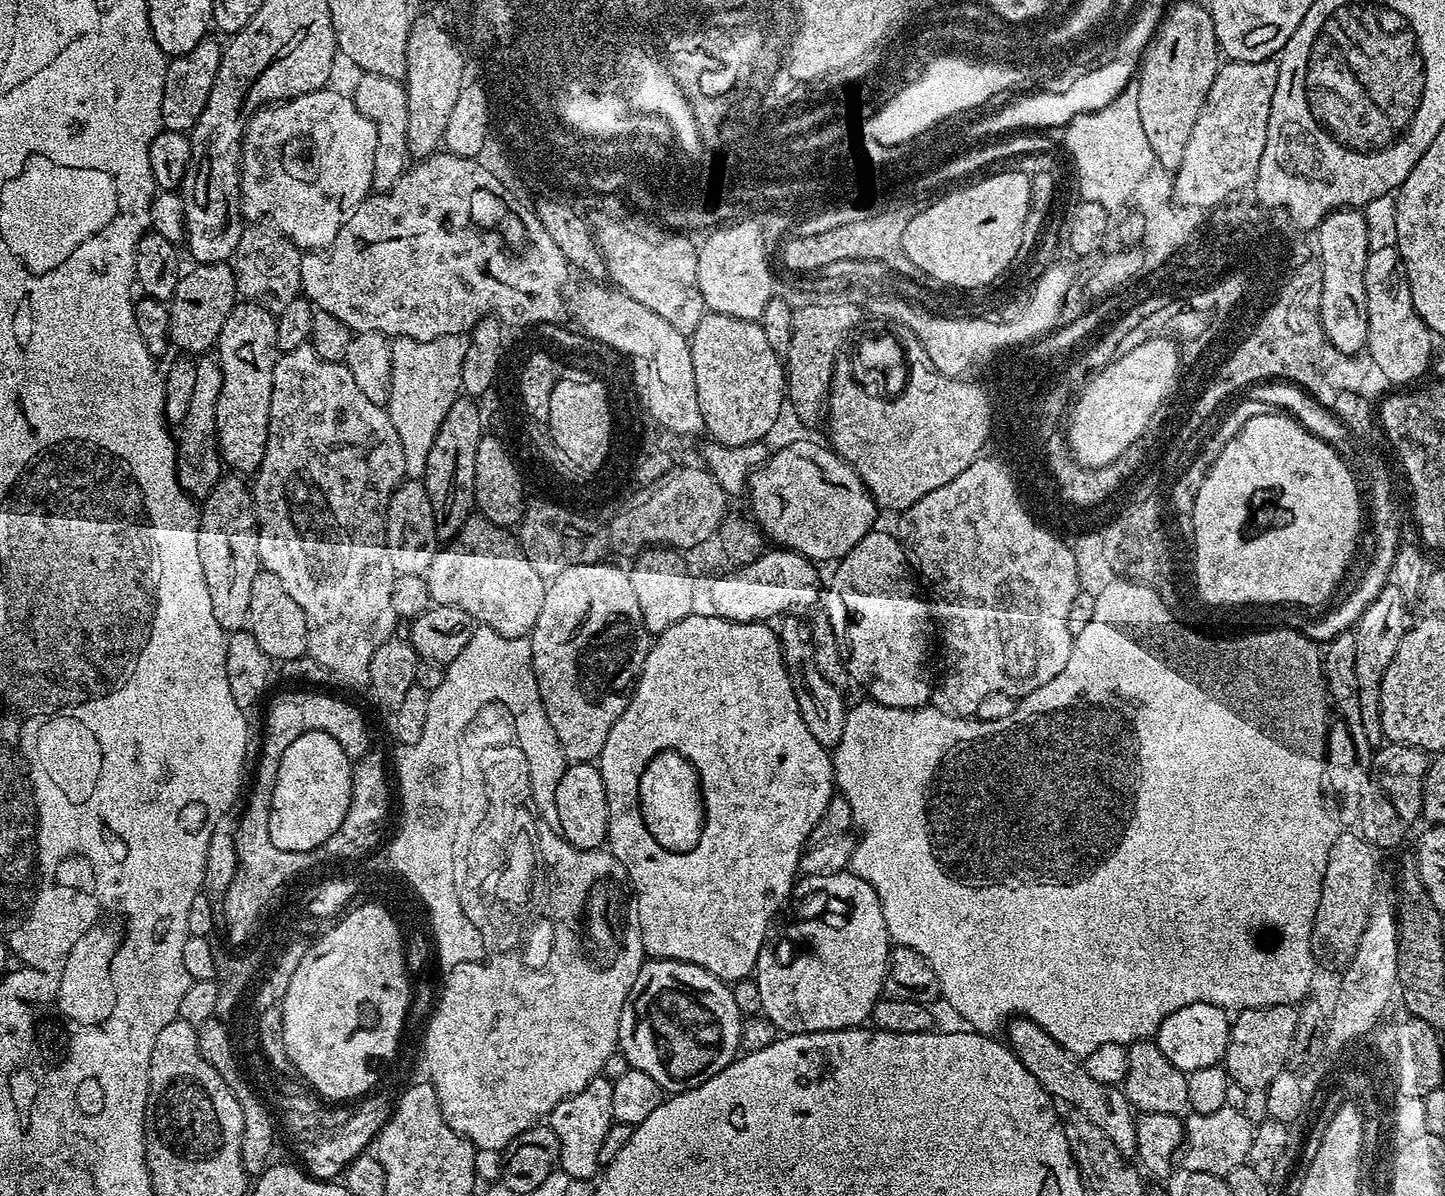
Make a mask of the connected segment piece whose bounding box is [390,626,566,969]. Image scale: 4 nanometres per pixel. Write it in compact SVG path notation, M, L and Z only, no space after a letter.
M483 626L477 627L473 631L470 642L466 642L466 650L462 650L462 654L458 654L458 658L454 658L454 662L450 662L444 668L443 680L438 687L431 689L429 693L429 707L426 710L425 727L422 729L422 735L418 738L418 742L407 745L403 752L398 766L396 768L396 780L394 776L394 784L400 787L400 825L396 828L396 835L391 837L391 842L395 845L396 864L408 876L419 896L419 903L426 909L428 907L428 920L432 923L431 939L434 941L434 952L440 955L440 960L444 963L445 969L458 966L462 962L476 962L484 960L484 944L481 935L476 935L476 929L473 924L468 924L461 910L458 907L458 898L460 898L460 884L466 882L466 868L470 867L470 858L472 856L472 845L482 840L486 829L493 823L491 811L493 809L493 800L486 800L486 796L480 796L482 784L486 784L486 776L484 772L484 752L492 752L492 748L516 748L516 752L520 752L520 756L524 756L524 768L527 769L528 780L532 780L534 796L538 806L534 806L534 810L540 810L543 817L550 824L556 825L558 822L558 810L554 806L554 794L558 790L558 782L562 778L566 761L564 751L558 742L558 738L554 734L554 726L550 726L550 721L544 719L544 713L540 709L542 698L538 694L538 682L534 678L534 670L532 669L532 641L528 638L502 638L502 634L498 634L494 630Z

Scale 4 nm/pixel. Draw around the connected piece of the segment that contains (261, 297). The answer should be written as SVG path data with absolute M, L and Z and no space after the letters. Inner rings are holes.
M252 222L244 228L244 233L242 234L242 238L238 238L238 246L236 247L236 254L234 259L231 261L232 269L236 271L236 290L237 293L245 301L260 304L263 308L268 309L269 312L273 314L278 314L282 310L286 310L286 306L290 306L290 302L294 302L294 298L298 295L301 295L302 289L300 287L300 258L302 252L301 249L297 248L294 241L289 236L284 235L283 232L280 231L279 228L273 226L271 223L268 222Z

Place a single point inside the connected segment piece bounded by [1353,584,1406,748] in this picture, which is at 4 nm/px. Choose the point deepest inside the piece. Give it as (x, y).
(1378, 634)

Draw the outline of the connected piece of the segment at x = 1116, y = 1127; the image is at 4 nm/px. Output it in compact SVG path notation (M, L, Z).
M1027 1016L1009 1019L1006 1032L1007 1028L1008 1047L1022 1062L1022 1066L1026 1066L1026 1070L1030 1070L1030 1074L1038 1078L1038 1082L1048 1091L1048 1095L1057 1101L1069 1100L1076 1107L1073 1109L1090 1122L1094 1122L1094 1126L1100 1128L1104 1136L1110 1138L1110 1142L1114 1142L1114 1146L1125 1158L1131 1157L1136 1150L1136 1116L1123 1091L1115 1084L1098 1082L1097 1079L1090 1078L1077 1057L1066 1052L1058 1042L1054 1042L1054 1038L1050 1038L1050 1034L1046 1034Z

